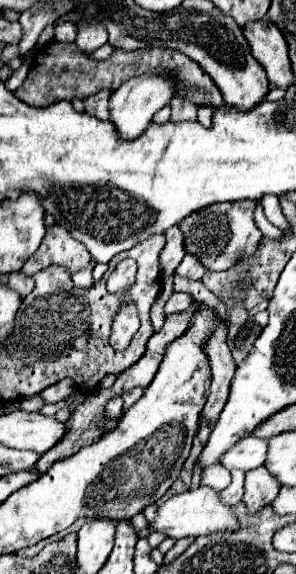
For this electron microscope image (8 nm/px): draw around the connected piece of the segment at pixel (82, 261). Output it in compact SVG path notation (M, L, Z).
M54 225L54 227L48 227L44 243L24 263L20 273L32 277L36 271L40 271L52 263L58 263L58 265L66 267L68 275L74 275L74 273L86 269L90 265L90 261L92 261L92 257L88 255L86 247L80 245L76 239L72 239L72 235L68 235L68 231L64 231L64 227Z

